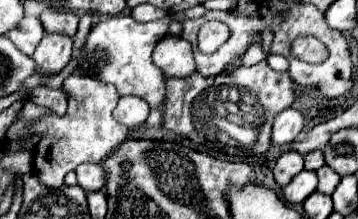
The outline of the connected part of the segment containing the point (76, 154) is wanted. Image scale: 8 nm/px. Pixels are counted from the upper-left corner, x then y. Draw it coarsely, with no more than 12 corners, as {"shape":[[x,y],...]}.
{"shape":[[72,73],[64,117],[34,125],[34,169],[54,189],[128,137],[114,85]]}

